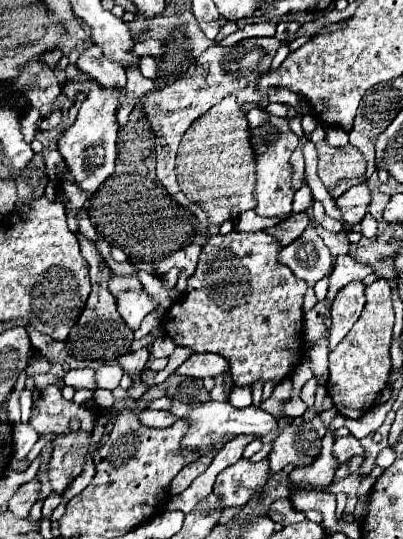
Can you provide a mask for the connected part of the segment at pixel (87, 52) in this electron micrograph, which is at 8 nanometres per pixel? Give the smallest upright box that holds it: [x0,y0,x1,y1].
[76,45,126,91]

